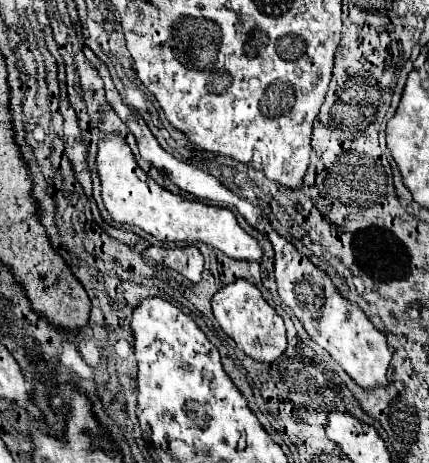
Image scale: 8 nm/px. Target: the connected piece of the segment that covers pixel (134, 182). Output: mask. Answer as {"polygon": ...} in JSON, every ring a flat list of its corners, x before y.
{"polygon":[[105,137,99,141,99,153,97,153,97,167,101,175,101,187,103,187,103,203,113,217,115,223,129,223,135,225,147,233,151,233,159,241,167,243,207,243,219,251,223,251,231,259,241,261,261,261,263,249,255,237,245,233,241,225,237,223,235,215,229,209,213,207,207,203,201,203,197,199,185,199,181,195,175,195,155,183,135,161,129,145,123,137]]}

